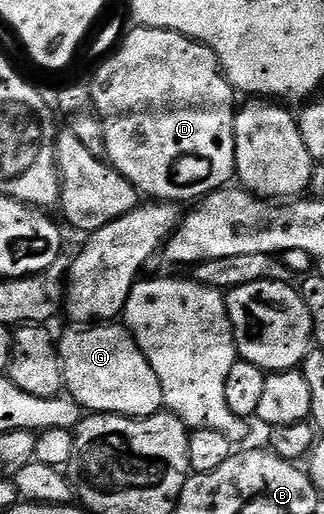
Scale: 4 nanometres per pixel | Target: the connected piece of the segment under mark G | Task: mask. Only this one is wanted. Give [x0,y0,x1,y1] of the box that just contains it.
[57,322,164,418]

